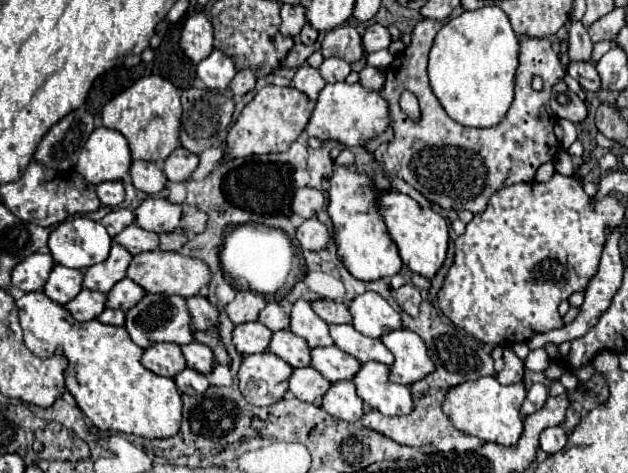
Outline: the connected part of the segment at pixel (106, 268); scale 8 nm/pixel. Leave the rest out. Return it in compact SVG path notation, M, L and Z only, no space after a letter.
M113 243L109 257L105 261L85 269L83 287L107 293L117 281L121 281L125 277L129 263L131 263L131 255L127 253L127 249Z

